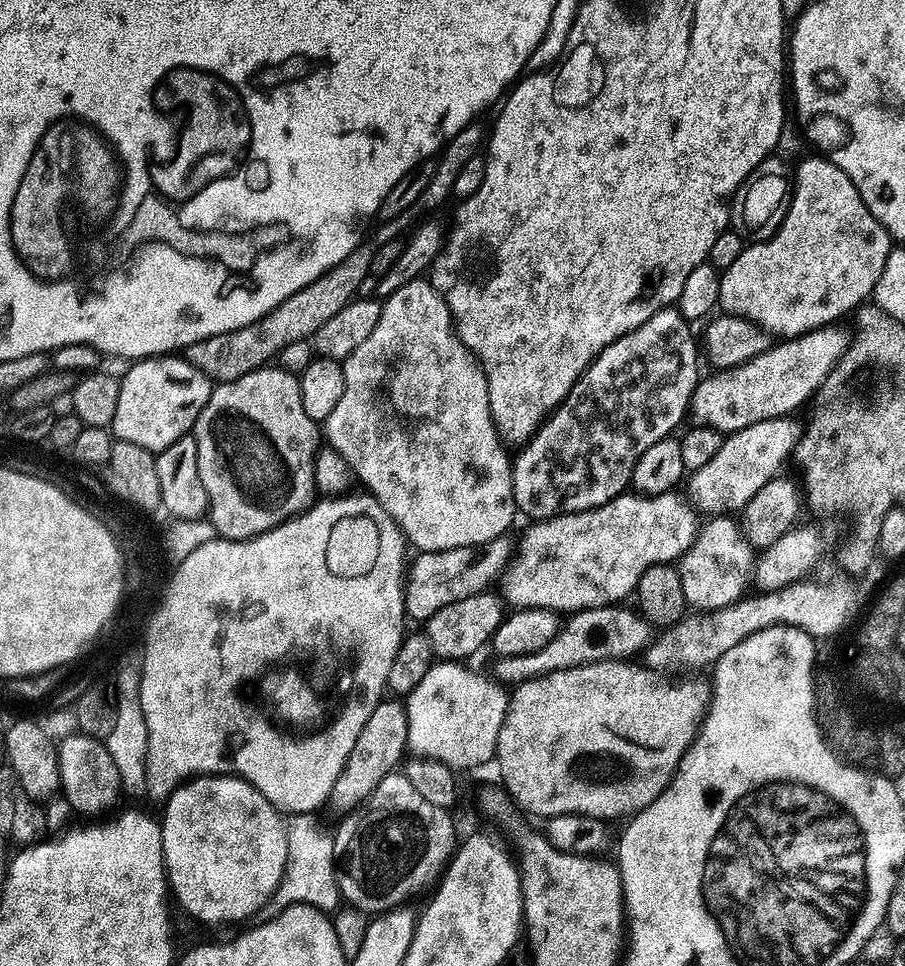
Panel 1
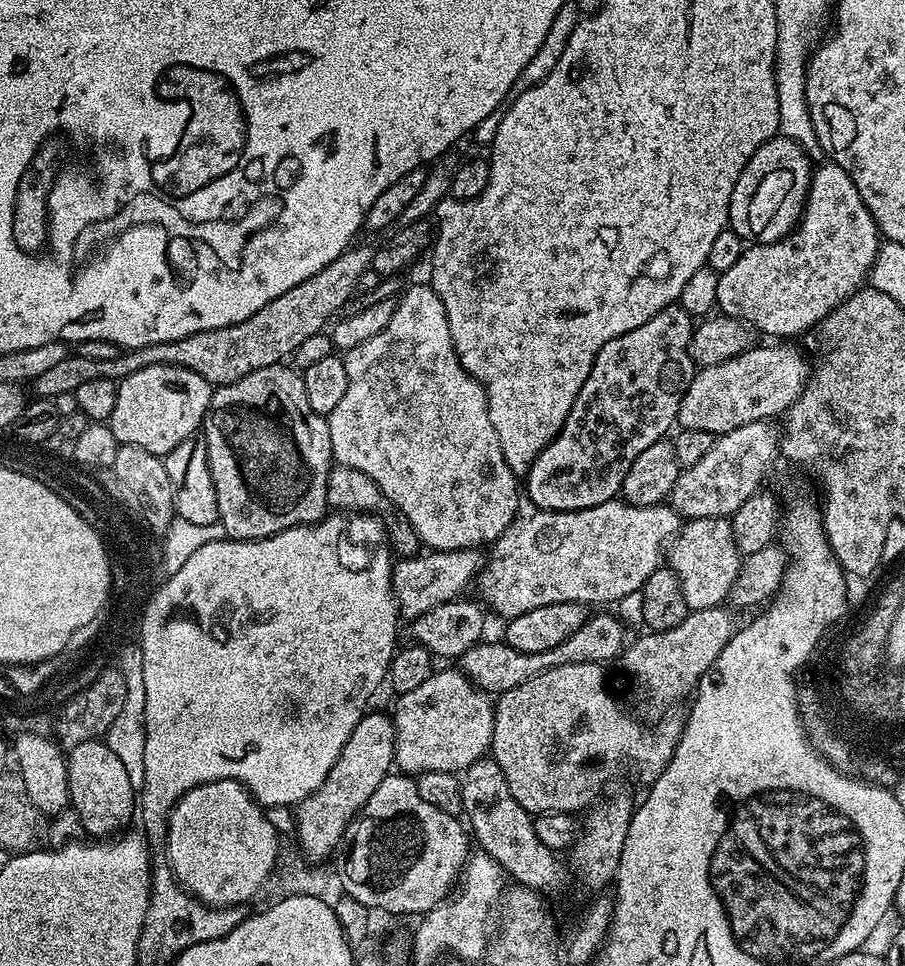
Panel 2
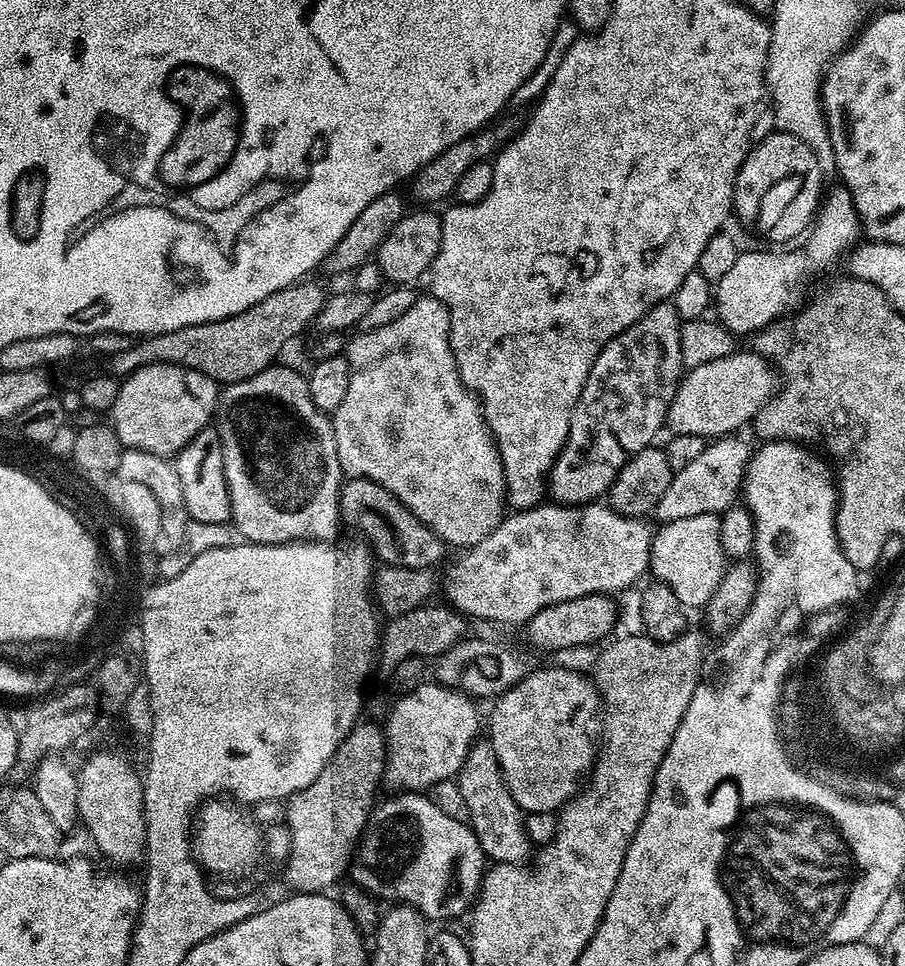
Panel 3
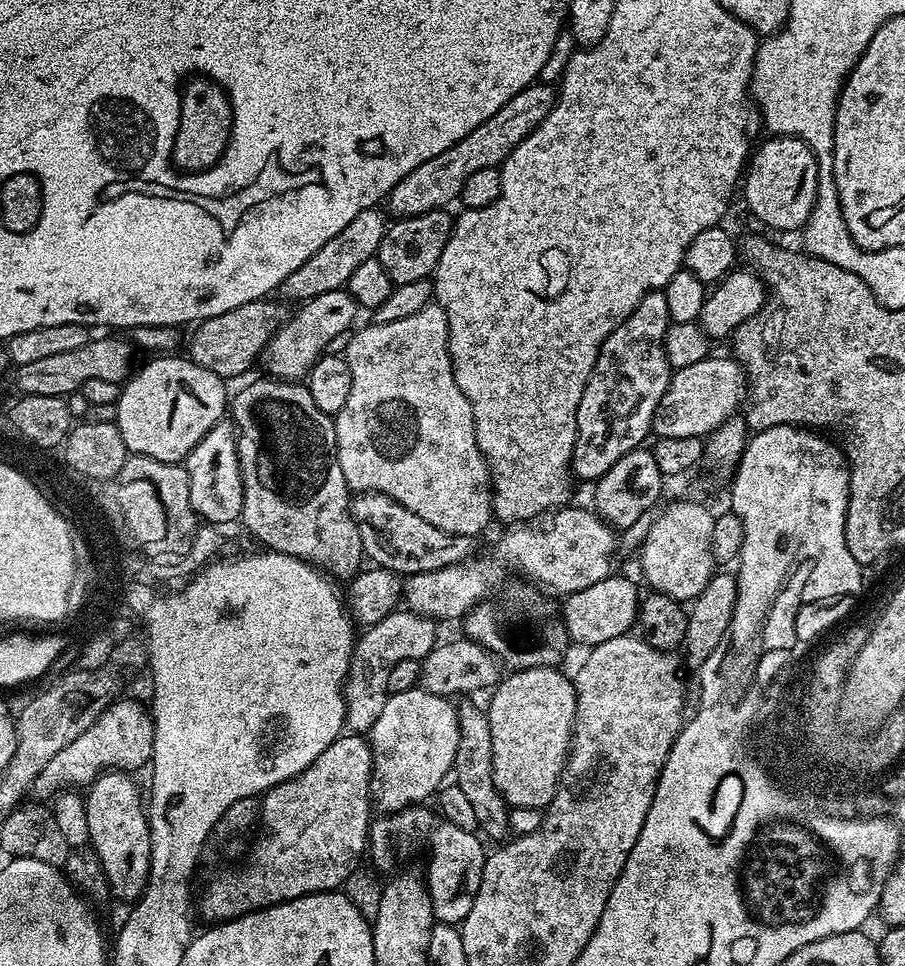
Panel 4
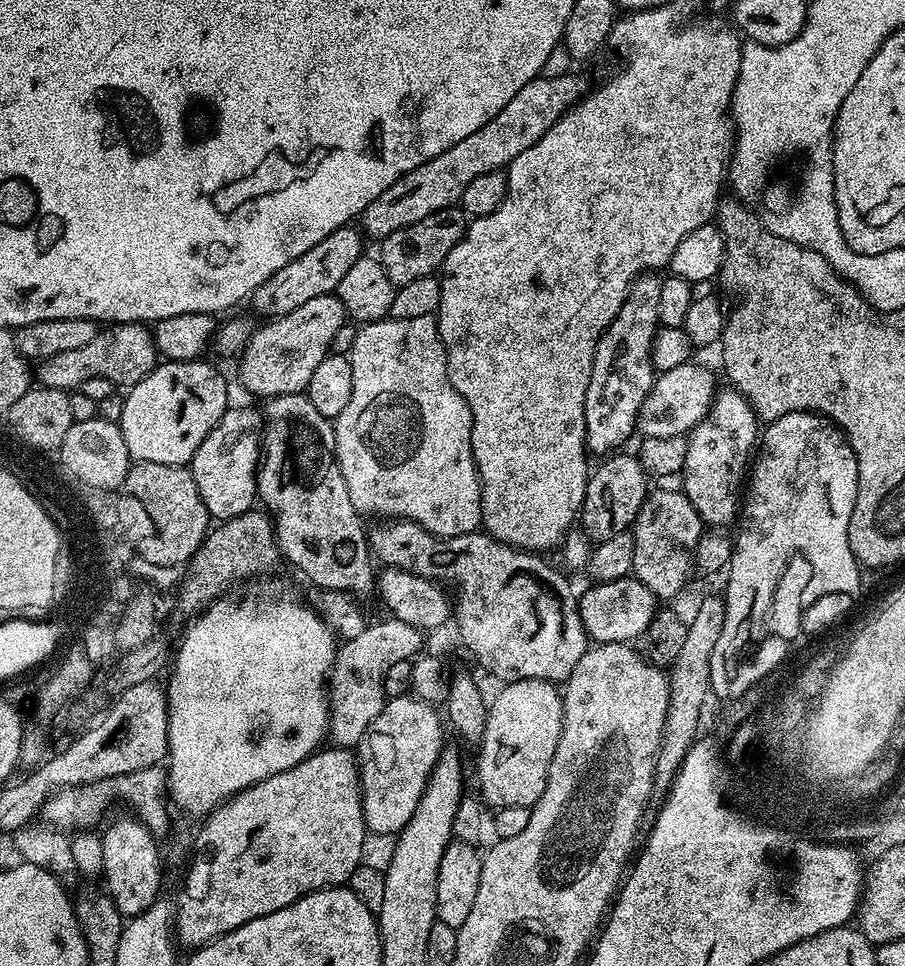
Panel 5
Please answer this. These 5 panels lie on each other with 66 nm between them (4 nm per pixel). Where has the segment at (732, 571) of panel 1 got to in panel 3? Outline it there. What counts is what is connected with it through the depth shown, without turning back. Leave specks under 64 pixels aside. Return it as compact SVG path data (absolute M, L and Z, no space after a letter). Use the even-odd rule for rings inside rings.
M717 513L695 514L694 517L678 518L668 523L661 523L655 529L652 538L652 559L650 572L659 583L670 586L678 602L682 602L685 609L703 609L710 602L710 594L718 590L718 584L722 582L722 576L726 567L726 557L722 550L722 538L720 537L720 516Z

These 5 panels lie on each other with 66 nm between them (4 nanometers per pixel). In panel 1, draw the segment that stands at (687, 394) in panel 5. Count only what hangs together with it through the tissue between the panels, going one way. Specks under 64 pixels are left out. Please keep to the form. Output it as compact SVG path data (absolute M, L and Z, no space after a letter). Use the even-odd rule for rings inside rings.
M825 326L802 336L781 339L770 350L750 358L750 362L742 362L742 366L713 371L713 376L705 375L696 385L690 405L691 419L696 419L693 421L697 425L729 434L763 419L791 417L795 408L804 403L805 407L820 391L849 343L849 333L844 333L840 326Z

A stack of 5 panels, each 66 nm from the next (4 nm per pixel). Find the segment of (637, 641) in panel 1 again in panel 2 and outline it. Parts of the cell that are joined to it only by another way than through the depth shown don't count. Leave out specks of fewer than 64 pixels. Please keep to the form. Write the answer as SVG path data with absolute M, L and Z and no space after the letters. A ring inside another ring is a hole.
M589 615L588 620L566 642L558 642L554 650L542 650L538 654L526 654L522 650L514 650L503 642L487 644L481 642L464 655L459 657L458 668L467 676L471 684L475 684L481 692L499 694L506 690L514 690L514 686L522 686L530 678L537 676L539 672L550 670L554 666L566 666L567 664L598 664L603 665L604 660L615 661L626 647L624 640L624 624L616 616Z

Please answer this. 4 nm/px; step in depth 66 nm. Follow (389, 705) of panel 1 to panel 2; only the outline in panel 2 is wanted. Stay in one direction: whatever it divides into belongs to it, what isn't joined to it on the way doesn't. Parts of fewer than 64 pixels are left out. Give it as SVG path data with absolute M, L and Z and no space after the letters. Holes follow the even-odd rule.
M369 711L358 722L354 734L346 742L338 762L326 774L326 782L309 800L304 800L295 809L300 823L300 844L308 851L312 862L324 860L337 851L344 831L356 819L370 800L370 794L382 786L382 782L393 771L396 758L396 725L393 717L384 712Z

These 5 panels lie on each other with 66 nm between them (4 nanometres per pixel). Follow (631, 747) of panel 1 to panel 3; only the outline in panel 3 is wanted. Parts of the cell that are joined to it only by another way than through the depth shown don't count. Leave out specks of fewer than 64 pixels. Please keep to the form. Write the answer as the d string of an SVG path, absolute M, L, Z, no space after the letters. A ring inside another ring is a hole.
M540 668L529 671L527 676L523 676L519 682L512 688L507 688L502 695L495 697L492 708L492 733L490 739L492 741L492 748L496 752L496 757L500 763L500 769L504 775L506 786L510 790L510 794L514 798L514 802L518 802L518 806L525 813L529 812L556 812L564 807L573 796L576 795L578 789L581 787L582 781L587 777L588 773L592 771L592 766L598 751L597 741L592 740L592 719L597 719L598 713L602 708L602 701L600 693L596 690L596 685L591 679L588 680L580 672L575 672L572 668Z

